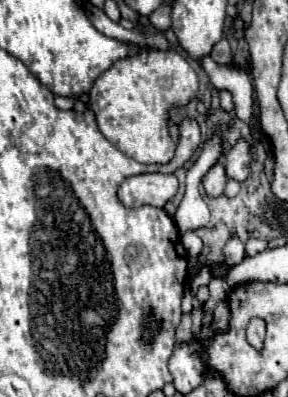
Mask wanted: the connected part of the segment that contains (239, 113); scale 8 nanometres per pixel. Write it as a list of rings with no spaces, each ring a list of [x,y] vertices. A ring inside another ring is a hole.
[[[209,56],[201,60],[205,72],[211,78],[211,84],[219,90],[229,90],[233,94],[233,104],[235,104],[235,116],[249,124],[251,122],[251,112],[253,112],[253,86],[251,86],[251,76],[237,68],[237,66],[219,66],[215,64]]]

